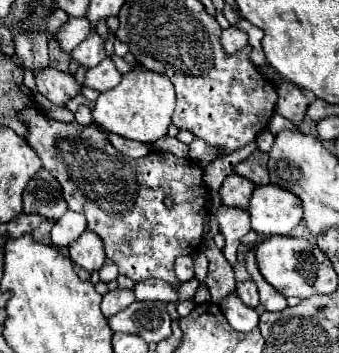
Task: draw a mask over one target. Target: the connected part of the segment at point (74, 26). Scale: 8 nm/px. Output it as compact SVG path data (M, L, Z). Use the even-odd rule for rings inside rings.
M69 16L69 20L61 26L55 38L63 52L71 52L81 40L85 40L85 28L81 28L81 18Z

